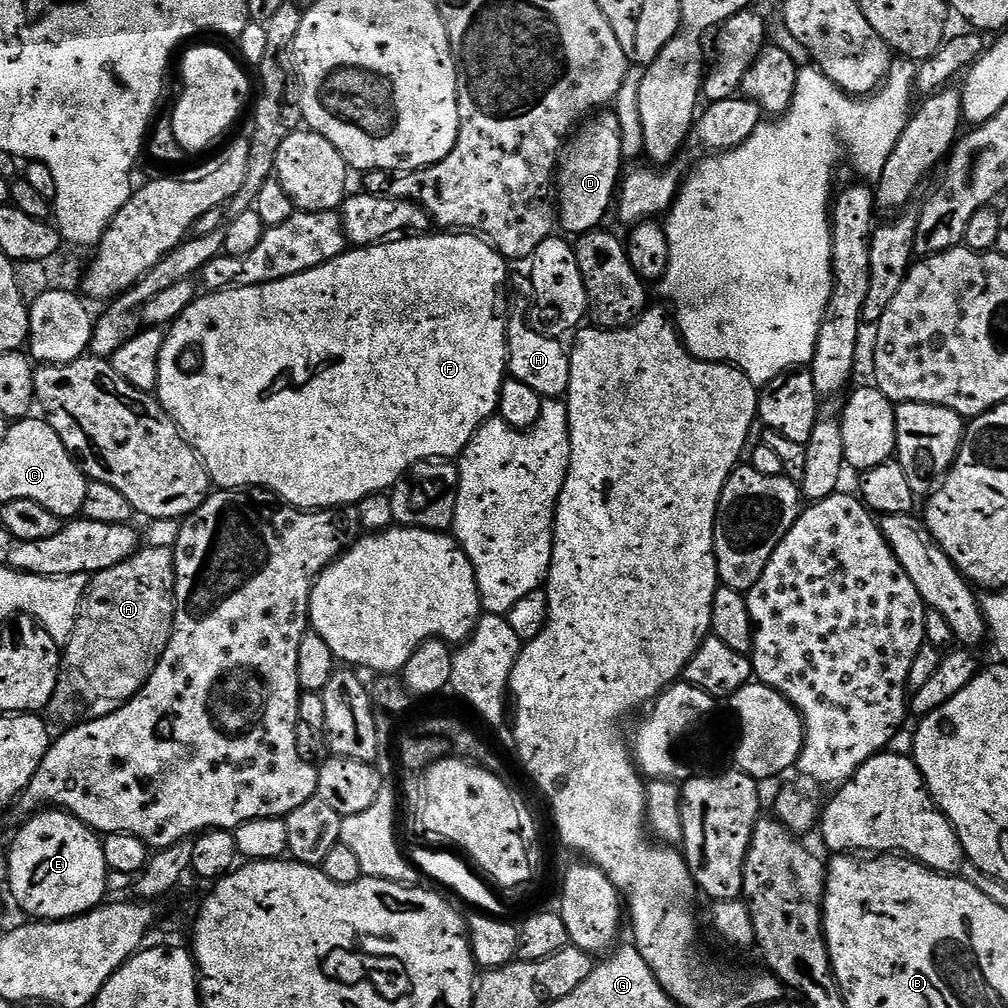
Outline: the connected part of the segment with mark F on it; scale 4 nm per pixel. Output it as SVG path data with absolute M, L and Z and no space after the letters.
M425 234L422 236L411 236L398 242L388 242L386 244L375 244L369 248L353 247L345 251L343 256L334 258L314 270L306 270L302 274L287 276L274 282L266 282L258 286L242 286L241 288L227 288L221 292L208 292L197 295L195 302L188 307L183 314L167 329L162 346L162 354L158 362L158 386L155 395L158 397L160 405L168 411L168 416L172 419L181 432L184 439L191 444L204 461L208 476L212 479L213 485L220 490L247 490L249 488L262 488L265 492L273 492L275 496L294 505L296 508L305 510L319 510L321 508L346 508L360 503L362 498L366 498L375 492L388 492L408 475L409 471L418 462L423 460L446 460L451 461L459 457L465 446L474 438L474 434L482 427L486 421L493 419L497 415L499 406L499 392L506 379L508 370L508 322L510 311L504 305L504 300L500 297L500 291L504 288L504 283L508 280L509 261L505 260L487 240L475 234L440 234L444 236L432 236Z

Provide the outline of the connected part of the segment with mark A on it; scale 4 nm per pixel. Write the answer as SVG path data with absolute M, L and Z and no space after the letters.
M144 546L126 562L95 573L89 579L88 591L80 603L80 616L76 620L74 634L70 642L63 645L58 682L47 711L53 712L64 726L75 726L106 718L135 698L149 676L154 674L172 637L176 617L175 590L176 554L170 548Z

